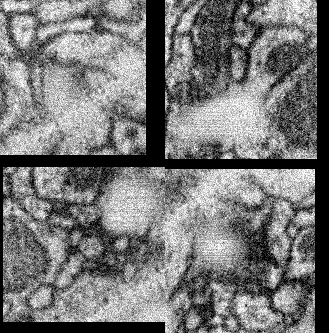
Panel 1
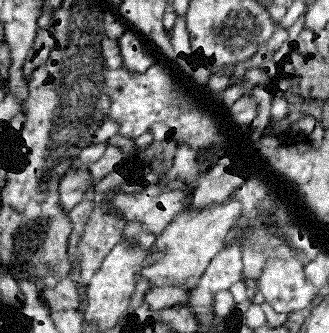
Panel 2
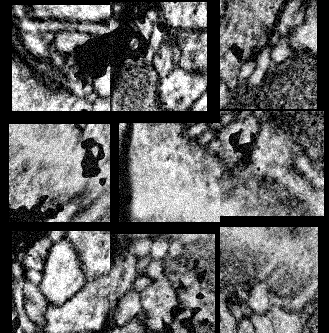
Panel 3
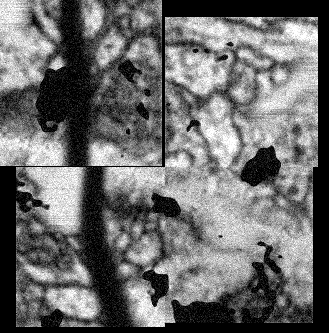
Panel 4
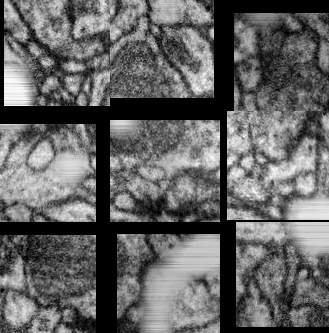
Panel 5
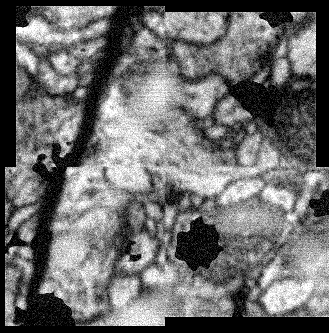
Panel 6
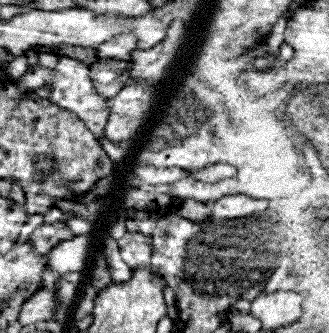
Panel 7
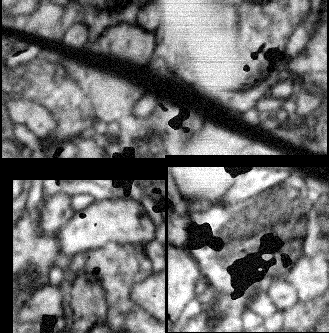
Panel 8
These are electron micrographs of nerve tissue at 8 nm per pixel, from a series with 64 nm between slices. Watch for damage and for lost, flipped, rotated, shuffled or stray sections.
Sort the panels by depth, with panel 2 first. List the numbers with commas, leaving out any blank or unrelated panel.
2, 1, 5, 8, 7, 4, 6, 3

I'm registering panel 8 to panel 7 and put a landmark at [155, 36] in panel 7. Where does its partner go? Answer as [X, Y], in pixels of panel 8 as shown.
[100, 33]

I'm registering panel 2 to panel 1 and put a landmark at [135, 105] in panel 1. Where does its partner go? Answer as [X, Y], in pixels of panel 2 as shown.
[152, 287]

